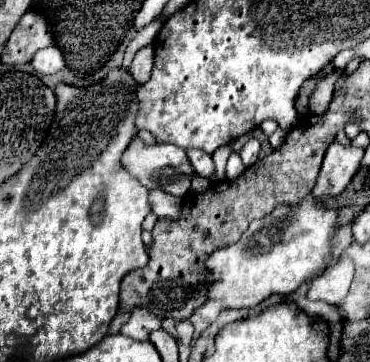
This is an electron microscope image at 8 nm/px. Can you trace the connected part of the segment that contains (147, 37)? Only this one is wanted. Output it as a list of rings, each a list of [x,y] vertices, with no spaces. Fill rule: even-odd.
[[[159,18],[159,20],[151,22],[149,26],[145,26],[143,30],[139,30],[139,32],[135,34],[135,38],[131,40],[131,44],[127,46],[125,60],[123,60],[123,70],[129,70],[129,68],[131,68],[131,62],[133,62],[135,54],[137,54],[137,52],[139,52],[143,46],[149,46],[149,44],[153,44],[153,40],[155,40],[157,32],[161,30],[161,26],[163,26],[163,20]]]

